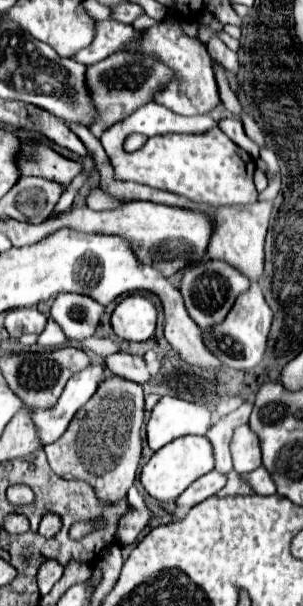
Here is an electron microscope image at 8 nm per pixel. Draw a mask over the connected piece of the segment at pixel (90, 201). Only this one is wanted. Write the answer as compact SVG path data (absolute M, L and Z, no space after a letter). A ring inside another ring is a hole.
M91 189L89 197L87 197L87 205L91 209L115 209L115 207L121 207L123 203L127 203L127 201L109 197L109 193L103 193L101 189Z

